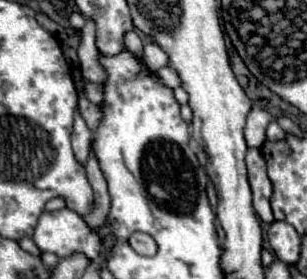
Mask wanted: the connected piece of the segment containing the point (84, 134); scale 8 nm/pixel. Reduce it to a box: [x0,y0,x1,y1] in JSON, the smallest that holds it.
[73,109,93,163]

